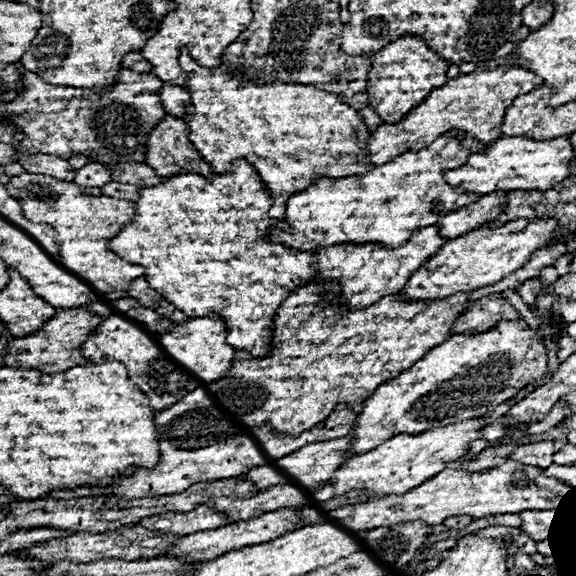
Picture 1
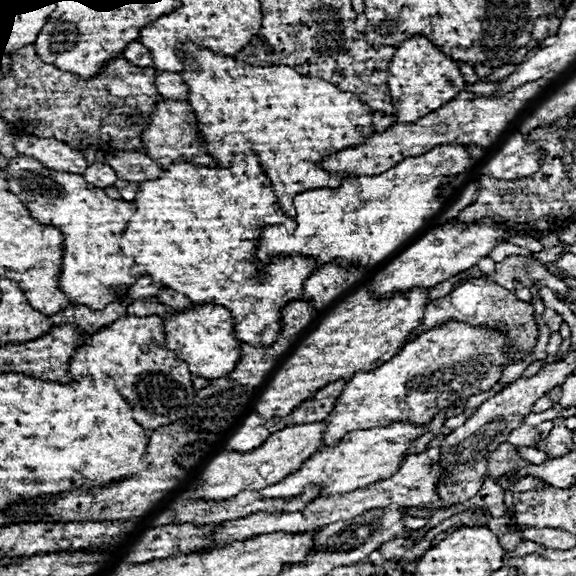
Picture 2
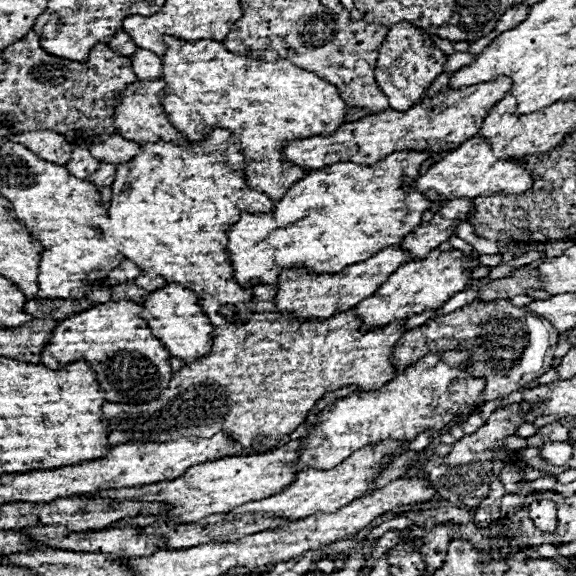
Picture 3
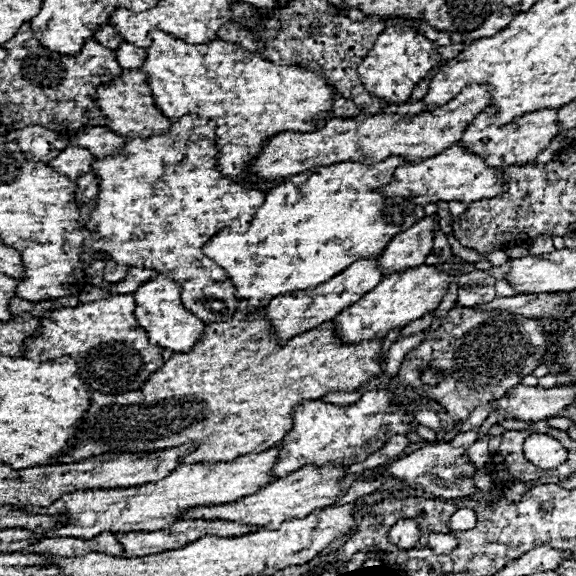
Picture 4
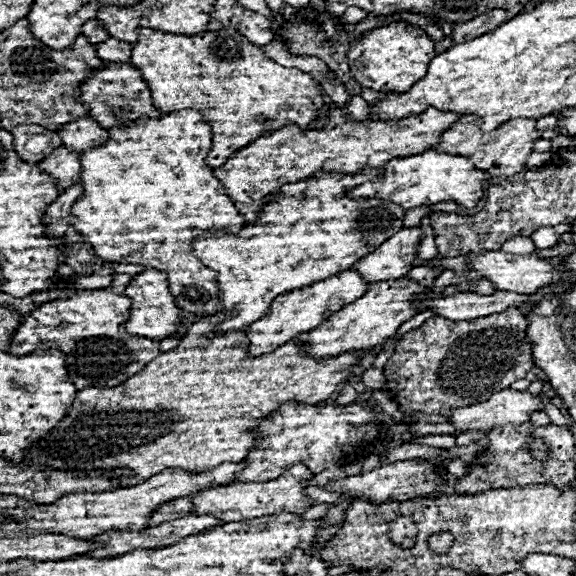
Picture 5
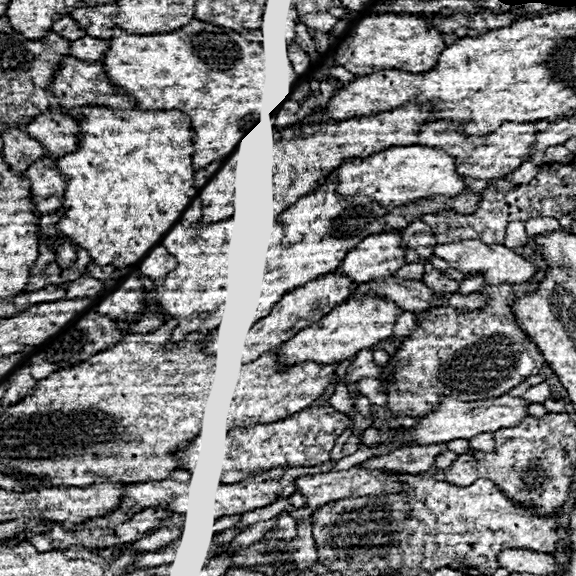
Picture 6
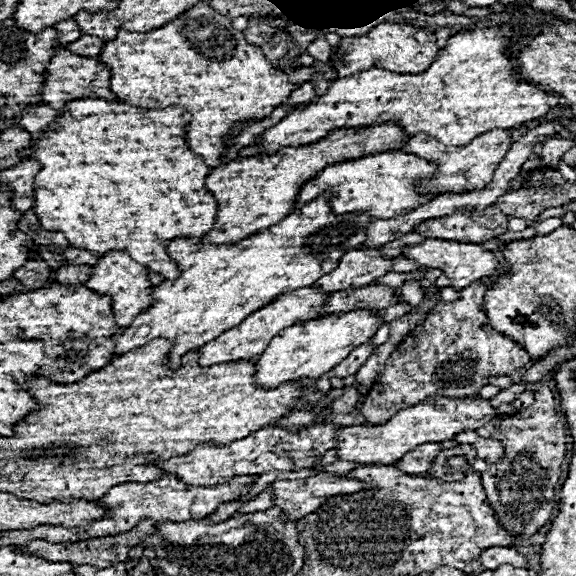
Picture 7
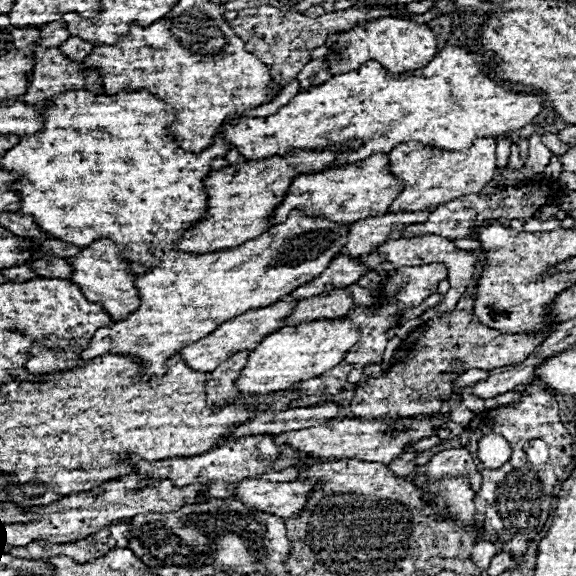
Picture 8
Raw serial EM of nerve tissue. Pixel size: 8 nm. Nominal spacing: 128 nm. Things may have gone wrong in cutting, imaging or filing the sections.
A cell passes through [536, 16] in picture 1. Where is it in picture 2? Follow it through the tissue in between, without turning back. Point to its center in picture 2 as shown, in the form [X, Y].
[549, 25]

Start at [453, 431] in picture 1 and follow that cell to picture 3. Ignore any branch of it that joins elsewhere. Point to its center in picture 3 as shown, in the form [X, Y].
[314, 490]

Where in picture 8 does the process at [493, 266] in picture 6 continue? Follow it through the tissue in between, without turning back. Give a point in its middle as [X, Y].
[425, 250]

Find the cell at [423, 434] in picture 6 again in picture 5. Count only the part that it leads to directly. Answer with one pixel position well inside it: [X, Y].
[510, 407]

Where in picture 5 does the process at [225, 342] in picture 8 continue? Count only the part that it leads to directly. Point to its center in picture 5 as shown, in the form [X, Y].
[292, 314]

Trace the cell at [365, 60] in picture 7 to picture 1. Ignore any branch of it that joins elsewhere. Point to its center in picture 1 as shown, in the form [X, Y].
[405, 72]

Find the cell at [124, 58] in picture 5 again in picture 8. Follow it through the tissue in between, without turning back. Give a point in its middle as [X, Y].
[76, 48]

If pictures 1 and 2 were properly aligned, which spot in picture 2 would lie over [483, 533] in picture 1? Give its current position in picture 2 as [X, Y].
[484, 513]

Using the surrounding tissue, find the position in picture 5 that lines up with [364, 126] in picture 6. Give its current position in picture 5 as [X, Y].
[368, 135]

